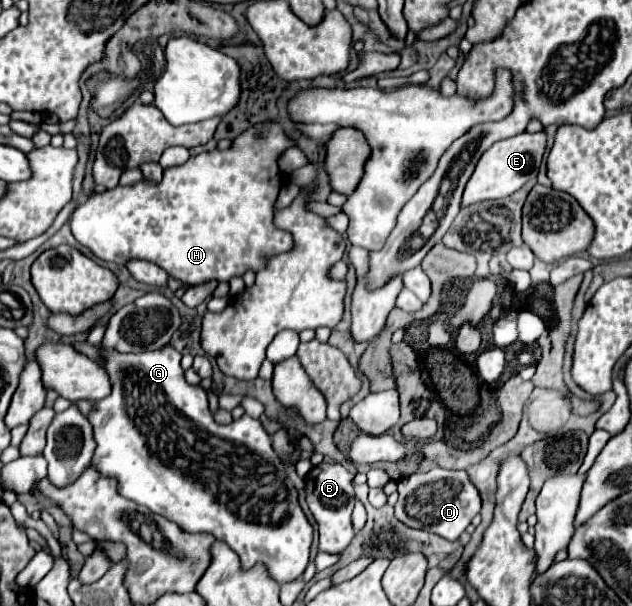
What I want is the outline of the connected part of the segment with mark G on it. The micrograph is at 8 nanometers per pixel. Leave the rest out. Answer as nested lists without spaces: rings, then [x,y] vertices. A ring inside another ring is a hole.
[[[165,345],[163,349],[157,349],[153,353],[119,353],[119,351],[107,351],[101,347],[101,365],[107,371],[113,391],[111,395],[107,395],[107,399],[99,399],[93,403],[93,409],[89,411],[87,419],[93,425],[93,435],[95,435],[95,455],[91,459],[91,465],[103,475],[103,477],[113,477],[117,479],[117,491],[119,495],[123,495],[125,499],[131,499],[139,505],[149,507],[153,513],[167,517],[169,521],[175,521],[183,531],[187,533],[211,533],[215,539],[227,543],[241,559],[241,567],[249,569],[257,563],[267,565],[271,577],[277,583],[287,583],[293,581],[297,577],[301,577],[301,573],[305,571],[307,563],[309,563],[309,547],[313,543],[313,527],[307,521],[299,501],[297,501],[297,489],[293,487],[293,483],[287,477],[285,465],[281,463],[279,455],[271,449],[271,437],[269,433],[263,429],[259,419],[253,419],[249,415],[243,415],[241,419],[229,423],[229,425],[219,425],[213,419],[213,413],[209,409],[207,403],[207,393],[201,385],[189,385],[185,381],[183,369],[181,369],[181,353],[177,349],[173,349],[171,345]]]

